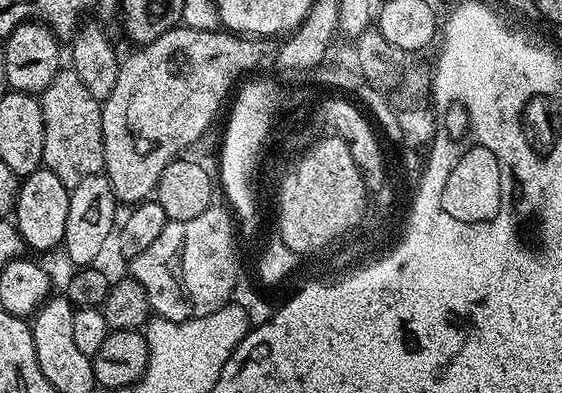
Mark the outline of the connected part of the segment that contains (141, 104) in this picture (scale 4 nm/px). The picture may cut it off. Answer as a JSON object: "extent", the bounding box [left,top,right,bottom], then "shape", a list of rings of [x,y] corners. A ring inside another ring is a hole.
{"extent":[101,26,271,206],"shape":[[[179,26],[160,34],[160,38],[156,38],[151,44],[141,45],[127,60],[125,57],[119,63],[116,86],[113,87],[112,94],[101,101],[106,163],[104,174],[112,186],[115,200],[126,206],[133,206],[147,199],[157,189],[160,174],[164,174],[164,166],[179,159],[185,153],[182,152],[185,148],[192,147],[209,130],[222,103],[224,108],[231,95],[234,79],[241,72],[253,73],[253,68],[269,52],[271,55],[270,44],[269,39],[251,38],[229,30],[205,32]]]}

